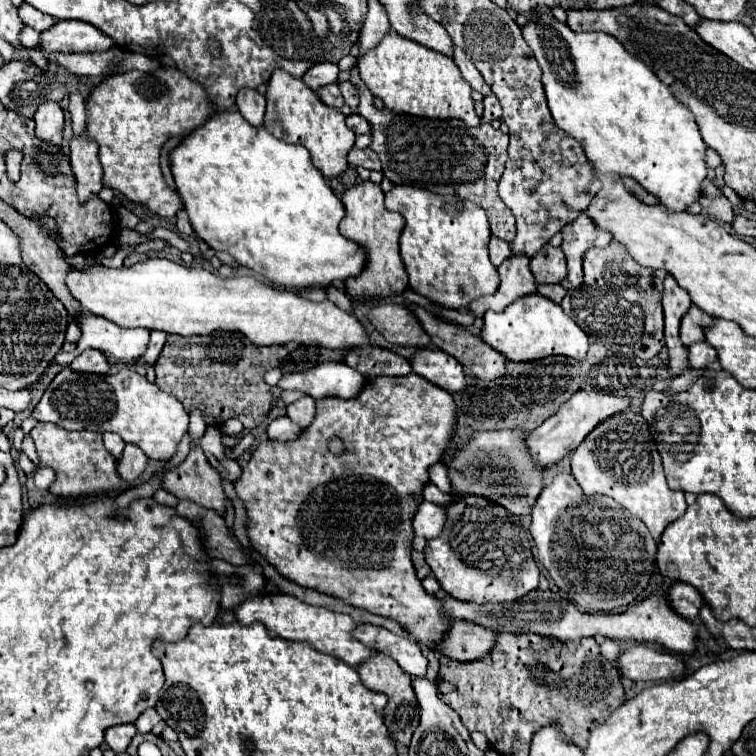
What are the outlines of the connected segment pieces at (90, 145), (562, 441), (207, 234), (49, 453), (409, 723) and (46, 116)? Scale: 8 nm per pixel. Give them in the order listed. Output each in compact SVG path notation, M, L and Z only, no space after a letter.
M87 134L71 138L71 170L77 182L79 202L87 202L101 192L103 168L97 158L97 146L87 138Z
M577 392L573 394L561 408L557 414L553 414L551 418L547 418L539 428L533 430L533 434L527 440L529 452L531 456L543 464L543 466L553 466L557 464L567 452L573 452L583 440L585 436L603 420L607 420L613 414L625 412L631 406L631 398L617 398L617 396L609 396L609 394L599 394L599 392Z
M215 112L209 116L209 120L205 124L201 124L199 128L195 128L177 148L171 150L169 154L169 166L171 166L171 174L175 178L177 184L177 192L185 204L185 212L189 216L189 222L195 230L195 234L205 240L213 250L223 250L229 252L239 264L255 270L257 274L269 278L275 284L287 286L287 288L307 288L307 286L331 286L333 282L343 282L349 276L355 276L363 270L365 266L365 250L361 250L361 246L357 246L355 242L343 238L339 234L339 222L345 216L345 208L341 204L341 200L331 192L331 188L327 186L325 178L321 176L321 172L311 164L309 152L303 146L295 146L295 144L287 144L283 140L277 140L273 134L269 134L263 126L251 126L239 112Z
M37 424L31 430L31 438L37 446L41 466L55 470L55 482L49 490L55 496L81 496L81 494L107 494L125 490L127 482L115 472L115 458L107 452L99 432L69 432L55 424Z
M373 654L373 656L369 656L369 658L367 658L365 662L361 662L355 670L357 670L361 682L363 682L367 688L379 690L379 692L387 694L389 702L387 702L385 714L383 714L383 716L385 716L385 724L387 724L391 736L393 736L397 742L409 746L411 736L413 736L413 730L415 730L417 724L419 724L419 720L417 720L419 702L417 702L417 698L415 698L413 686L411 686L411 676L405 674L405 672L399 668L399 664L397 664L395 660L391 660L389 656L385 656L385 654Z
M45 102L37 108L35 116L35 136L53 146L61 146L63 140L63 110L57 102Z

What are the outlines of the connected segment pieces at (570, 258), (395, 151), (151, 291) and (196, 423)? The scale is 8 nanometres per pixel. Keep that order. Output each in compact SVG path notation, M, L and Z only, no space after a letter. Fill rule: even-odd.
M581 214L575 222L567 224L563 230L563 252L567 258L569 274L561 280L565 290L573 290L583 282L583 266L581 266L581 256L585 250L595 248L595 246L607 246L613 240L613 234L607 230L601 230L587 214Z
M361 96L359 112L371 124L371 150L379 156L383 176L393 184L417 186L435 194L455 194L479 204L491 224L491 234L511 242L515 238L515 218L497 194L497 182L505 170L509 136L491 124L479 124L475 128L461 120L429 120L407 114L397 114L387 108L375 110L371 98ZM473 168L477 180L465 180L463 174Z
M151 256L145 262L137 262L129 268L73 268L67 274L67 288L87 312L107 318L121 328L163 330L179 336L227 330L245 334L257 346L287 342L325 346L329 350L369 346L361 322L329 300L311 302L293 292L275 290L253 276L221 278L205 268L189 268L157 256Z
M193 412L191 414L191 424L189 424L189 434L191 434L193 442L205 434L205 428L207 428L207 424L203 422L201 414L199 412Z

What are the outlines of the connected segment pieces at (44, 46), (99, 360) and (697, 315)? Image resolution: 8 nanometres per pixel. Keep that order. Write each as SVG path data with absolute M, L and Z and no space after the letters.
M61 20L51 30L43 32L39 38L39 48L45 52L99 52L109 50L115 46L111 38L105 38L105 34L99 34L95 26L87 26L87 22L73 22L73 20Z
M85 350L71 362L73 370L83 370L83 372L95 372L95 374L109 374L109 360L103 352L99 350Z
M691 306L689 312L681 320L681 342L685 346L689 346L693 342L703 340L705 338L705 326L711 322L713 322L713 318L707 312L699 310L697 306Z

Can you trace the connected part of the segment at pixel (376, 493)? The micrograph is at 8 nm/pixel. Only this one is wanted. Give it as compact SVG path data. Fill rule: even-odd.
M409 374L409 376L399 376L399 378L387 378L387 376L379 376L373 378L371 382L367 382L367 386L363 388L359 398L353 400L339 400L339 398L321 398L317 400L317 416L313 420L313 424L309 428L305 428L305 432L293 440L293 442L275 442L275 440L265 440L253 454L253 458L249 460L249 464L243 468L243 474L239 478L239 482L235 484L235 492L237 496L245 502L247 508L247 530L249 530L249 540L253 544L253 548L283 576L289 578L291 582L303 586L303 588L311 588L317 592L323 592L327 596L335 596L345 600L347 604L355 606L355 608L363 608L371 614L383 616L383 618L391 618L395 620L399 626L403 626L411 640L425 644L427 648L435 650L435 644L443 640L445 632L451 626L451 620L447 618L443 604L435 598L429 596L423 586L421 580L415 574L413 562L411 562L411 540L413 540L413 528L411 528L411 520L419 508L419 504L423 502L423 486L429 482L429 466L439 462L447 442L451 440L455 428L455 406L453 406L453 398L447 390L431 384L429 380L417 376L417 374ZM331 438L341 438L343 440L343 454L335 456L333 452L329 452L329 440Z

